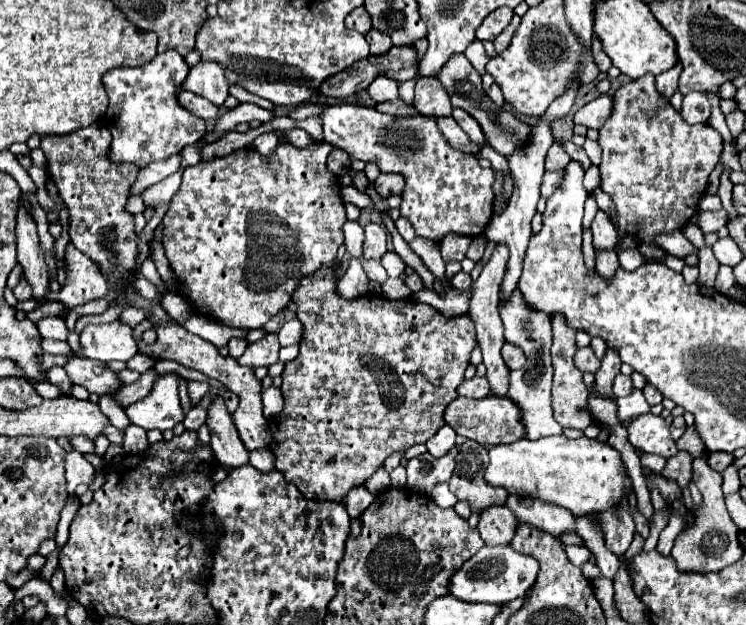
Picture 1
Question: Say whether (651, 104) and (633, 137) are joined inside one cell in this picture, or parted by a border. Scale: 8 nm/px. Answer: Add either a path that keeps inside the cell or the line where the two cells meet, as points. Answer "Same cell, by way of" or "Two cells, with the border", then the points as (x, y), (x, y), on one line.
Same cell, by way of (639, 123)

